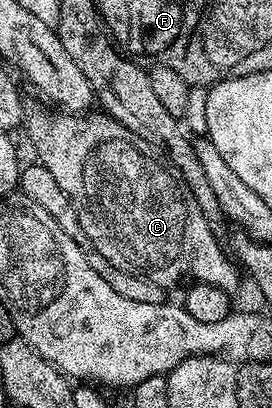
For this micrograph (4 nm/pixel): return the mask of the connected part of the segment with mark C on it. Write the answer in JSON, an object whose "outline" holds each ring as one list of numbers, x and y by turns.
{"outline":[[47,111,26,112,27,135,39,154,38,162,49,169,49,173,53,173,65,197,69,197,77,213,77,221,81,221,81,229,85,229,89,241,93,241,97,253,101,253,105,261,133,275,144,275,164,289,170,288,170,283,192,275,192,280,217,285,217,289,235,293,239,287,240,268,225,247,223,252,219,244,220,236,211,231,193,193,179,175,178,168,165,161,162,154,148,149,145,140,135,136,106,113,69,115]]}

